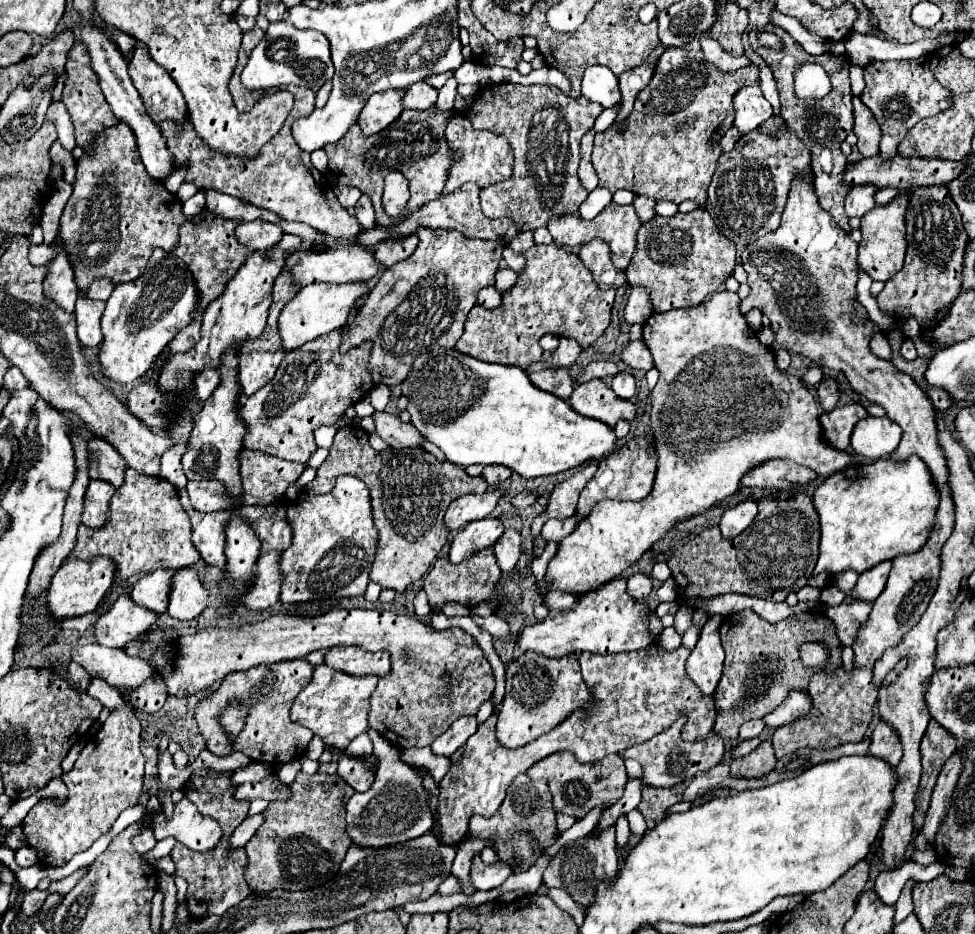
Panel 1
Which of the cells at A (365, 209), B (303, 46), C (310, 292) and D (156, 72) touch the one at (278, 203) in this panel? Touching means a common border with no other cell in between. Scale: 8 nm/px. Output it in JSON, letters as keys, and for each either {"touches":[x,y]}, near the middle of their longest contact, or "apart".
{"A":{"touches":[358,222]},"B":{"touches":[307,87]},"C":"apart","D":{"touches":[174,120]}}

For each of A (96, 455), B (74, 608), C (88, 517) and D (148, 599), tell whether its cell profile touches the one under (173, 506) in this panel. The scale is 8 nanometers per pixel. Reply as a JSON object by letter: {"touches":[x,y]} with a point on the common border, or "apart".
{"A":{"touches":[123,480]},"B":{"touches":[93,558]},"C":{"touches":[109,515]},"D":{"touches":[160,568]}}

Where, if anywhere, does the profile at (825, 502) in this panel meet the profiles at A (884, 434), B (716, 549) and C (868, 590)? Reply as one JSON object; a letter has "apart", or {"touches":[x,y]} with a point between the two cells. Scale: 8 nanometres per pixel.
{"A":{"touches":[879,458]},"B":{"touches":[819,531]},"C":{"touches":[875,564]}}

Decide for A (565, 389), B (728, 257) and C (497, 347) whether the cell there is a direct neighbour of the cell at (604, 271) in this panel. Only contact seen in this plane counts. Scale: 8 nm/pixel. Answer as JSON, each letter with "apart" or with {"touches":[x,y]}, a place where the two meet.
{"A":"apart","B":{"touches":[627,279]},"C":{"touches":[592,275]}}

